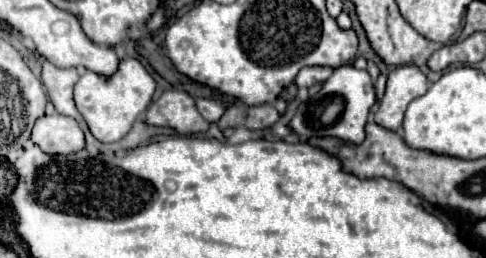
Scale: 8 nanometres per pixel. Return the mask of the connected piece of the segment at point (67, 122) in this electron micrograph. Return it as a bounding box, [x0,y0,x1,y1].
[32,114,84,156]

